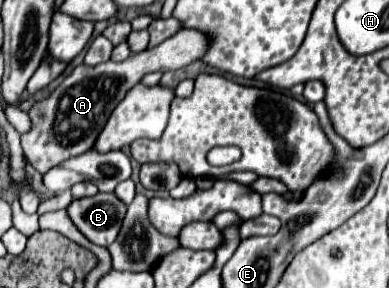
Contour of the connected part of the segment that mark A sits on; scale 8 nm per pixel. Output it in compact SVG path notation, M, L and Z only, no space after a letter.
M194 29L178 31L160 45L146 49L142 53L130 55L128 59L114 63L106 61L96 67L78 65L74 71L50 93L50 97L34 103L28 111L32 129L22 135L22 149L28 163L42 175L56 167L58 163L78 157L94 147L106 119L124 99L128 89L132 89L140 79L152 71L172 71L186 67L192 61L198 61L206 53L206 35Z

